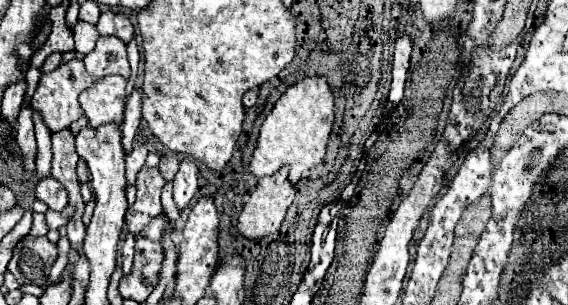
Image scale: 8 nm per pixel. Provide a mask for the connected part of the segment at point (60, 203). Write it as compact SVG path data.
M48 176L36 184L36 198L52 210L62 210L68 204L68 196L66 196L62 184L52 176Z

